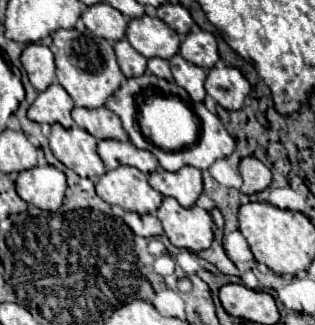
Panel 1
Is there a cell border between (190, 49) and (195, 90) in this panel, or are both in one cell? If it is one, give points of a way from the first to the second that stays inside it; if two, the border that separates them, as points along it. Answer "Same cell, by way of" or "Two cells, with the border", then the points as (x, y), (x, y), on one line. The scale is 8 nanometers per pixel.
Two cells, with the border (179, 53), (189, 63), (194, 63), (207, 71)

